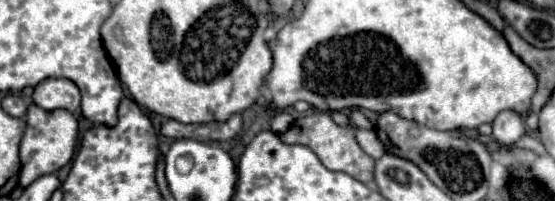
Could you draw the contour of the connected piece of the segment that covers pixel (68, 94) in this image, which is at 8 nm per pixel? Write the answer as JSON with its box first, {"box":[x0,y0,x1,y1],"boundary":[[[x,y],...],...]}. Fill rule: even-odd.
{"box":[34,79,80,113],"boundary":[[[44,79],[34,89],[34,103],[46,111],[66,109],[76,113],[80,109],[80,91],[70,79]]]}

